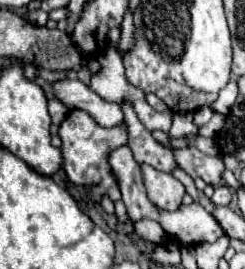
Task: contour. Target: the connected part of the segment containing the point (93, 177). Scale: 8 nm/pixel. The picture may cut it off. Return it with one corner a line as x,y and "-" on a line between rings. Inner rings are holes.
71,111
67,119
59,127
59,137
63,141
61,145
61,155
63,155
63,169
75,185
87,185
89,187
89,197
93,201
101,201
101,195
109,195
113,201
121,199
117,181
111,173
111,167
107,163
107,157
113,149
121,147
127,143
127,127
125,123
113,127
113,129
103,129
99,127
85,111

